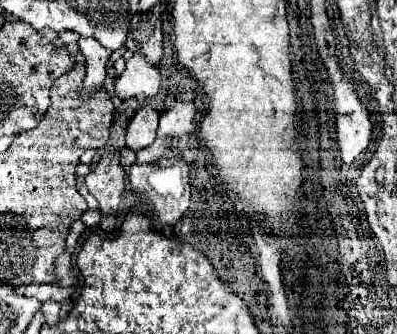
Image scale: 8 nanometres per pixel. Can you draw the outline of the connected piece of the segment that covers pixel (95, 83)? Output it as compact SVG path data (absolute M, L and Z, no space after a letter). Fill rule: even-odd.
M80 37L78 47L86 59L84 95L90 95L102 87L102 81L106 77L106 65L108 65L112 51L108 51L104 45L100 45L94 37Z

